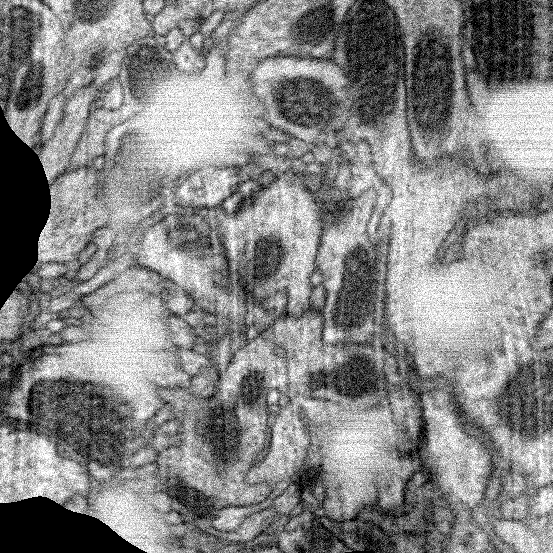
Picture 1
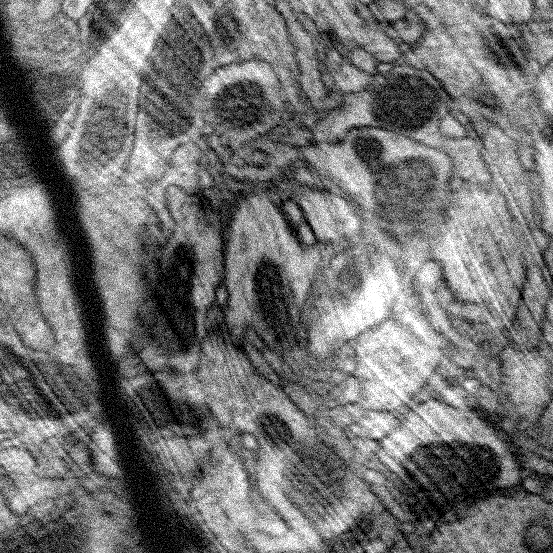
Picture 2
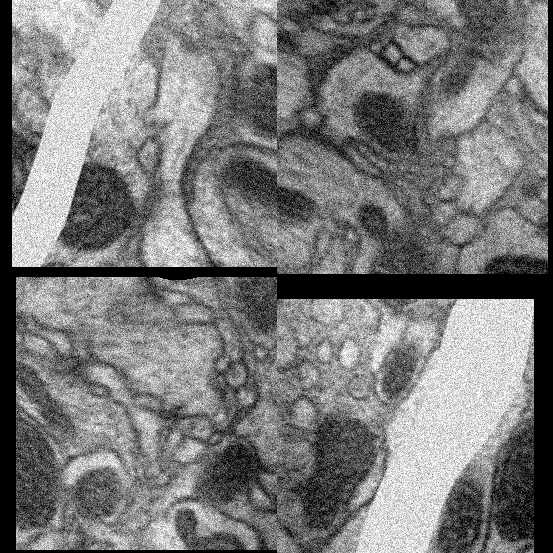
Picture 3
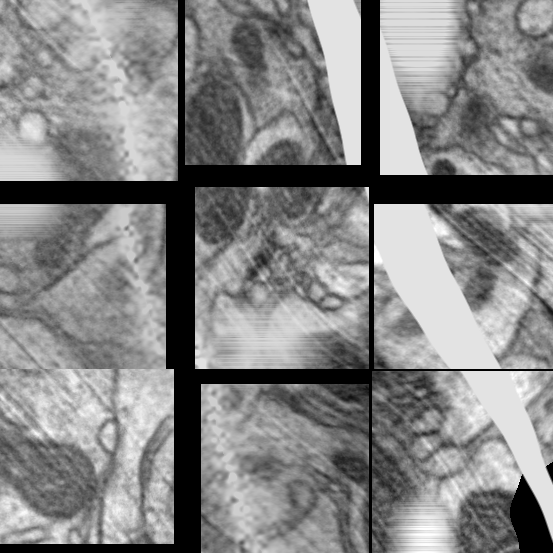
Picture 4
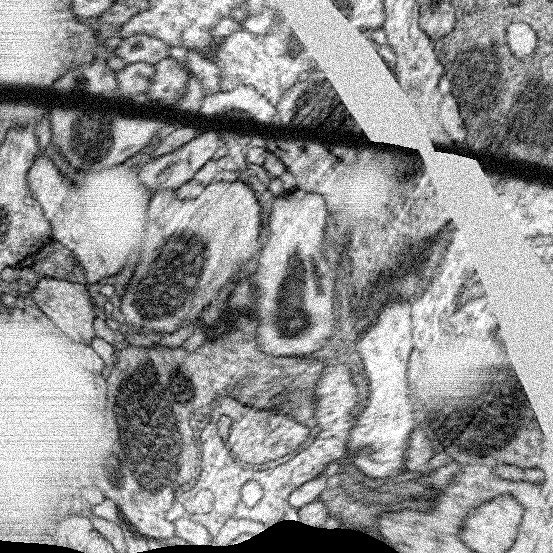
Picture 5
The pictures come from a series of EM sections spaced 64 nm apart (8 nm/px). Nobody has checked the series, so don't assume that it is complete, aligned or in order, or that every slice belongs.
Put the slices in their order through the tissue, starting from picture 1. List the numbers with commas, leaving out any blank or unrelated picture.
1, 2, 3, 4, 5

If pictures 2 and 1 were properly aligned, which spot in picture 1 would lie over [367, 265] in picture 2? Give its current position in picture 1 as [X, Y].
[163, 222]

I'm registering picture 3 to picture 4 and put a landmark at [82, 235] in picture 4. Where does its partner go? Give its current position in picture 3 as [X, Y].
[351, 494]

